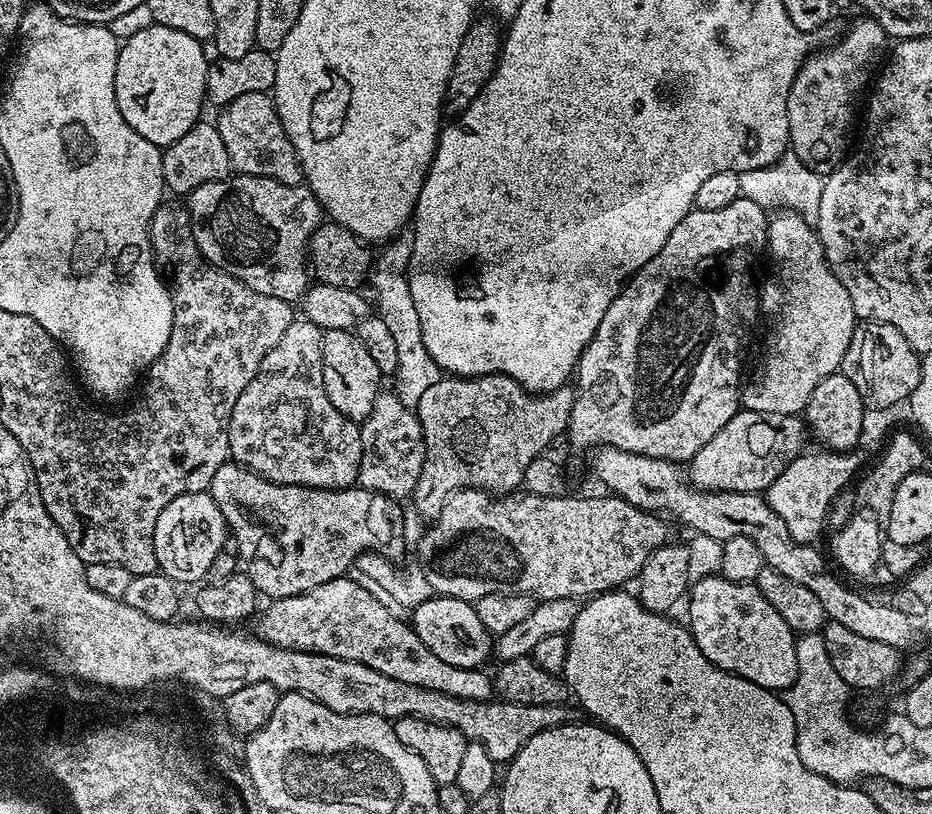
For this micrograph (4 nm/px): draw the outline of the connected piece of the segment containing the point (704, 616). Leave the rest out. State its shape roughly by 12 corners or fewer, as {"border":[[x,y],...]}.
{"border":[[755,583],[691,585],[698,650],[763,688],[796,680],[797,633]]}

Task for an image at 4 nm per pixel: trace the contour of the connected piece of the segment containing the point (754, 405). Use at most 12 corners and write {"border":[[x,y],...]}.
{"border":[[780,210],[759,289],[772,323],[742,404],[803,413],[858,323],[813,225]]}

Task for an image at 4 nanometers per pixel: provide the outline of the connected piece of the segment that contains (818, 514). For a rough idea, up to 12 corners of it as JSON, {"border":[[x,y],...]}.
{"border":[[859,451],[797,456],[766,489],[799,544],[816,542]]}

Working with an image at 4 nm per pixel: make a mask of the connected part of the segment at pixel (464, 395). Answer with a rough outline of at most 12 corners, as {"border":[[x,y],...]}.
{"border":[[441,378],[414,409],[424,508],[512,494],[570,422],[571,387]]}

